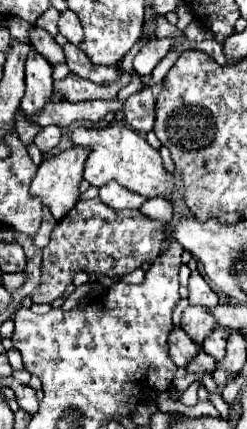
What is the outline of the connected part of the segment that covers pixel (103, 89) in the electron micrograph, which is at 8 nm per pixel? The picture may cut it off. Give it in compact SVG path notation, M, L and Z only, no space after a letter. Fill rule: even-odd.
M116 66L116 68L120 70L120 78L118 78L116 82L112 82L112 84L94 84L94 82L76 78L76 74L68 74L64 80L54 82L54 90L60 90L60 92L66 96L68 102L84 102L84 100L114 100L116 94L118 94L124 86L128 86L128 84L132 82L132 72L126 72L126 70L122 70L120 66Z

